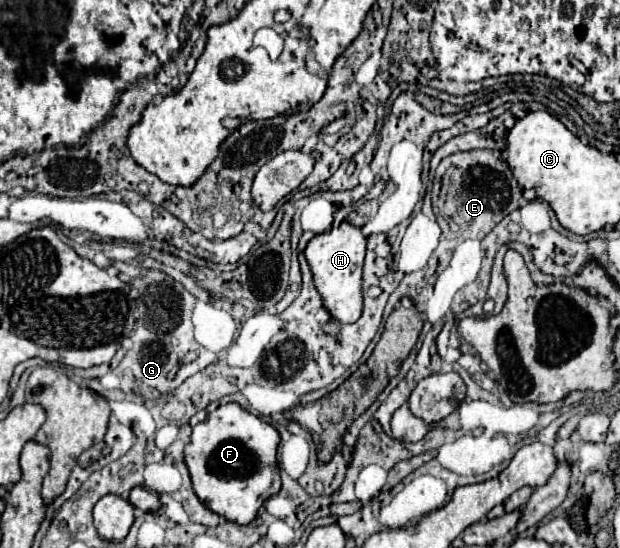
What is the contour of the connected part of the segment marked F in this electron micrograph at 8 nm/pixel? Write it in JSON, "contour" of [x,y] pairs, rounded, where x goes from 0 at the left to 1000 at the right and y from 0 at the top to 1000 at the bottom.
{"contour":[[[384,735],[355,739],[348,750],[335,754],[335,761],[313,779],[310,801],[297,823],[310,885],[323,914],[355,943],[400,958],[426,914],[452,896],[445,841],[448,808],[448,786]]]}

